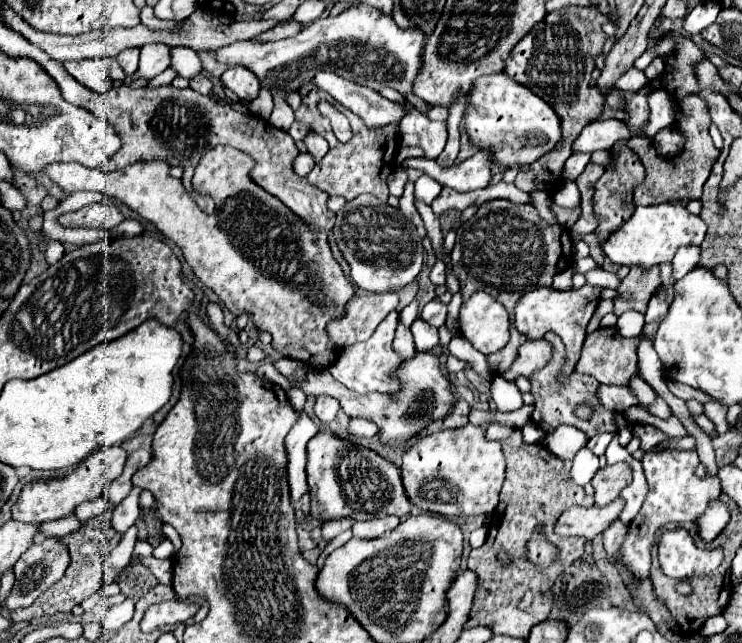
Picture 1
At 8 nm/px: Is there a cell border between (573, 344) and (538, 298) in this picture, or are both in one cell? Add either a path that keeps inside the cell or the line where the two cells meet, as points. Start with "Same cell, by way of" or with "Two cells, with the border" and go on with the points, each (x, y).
Same cell, by way of (558, 325)

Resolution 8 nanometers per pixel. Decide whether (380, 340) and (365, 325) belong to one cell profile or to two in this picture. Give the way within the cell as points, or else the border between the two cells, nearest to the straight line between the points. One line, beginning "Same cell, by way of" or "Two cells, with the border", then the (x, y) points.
Two cells, with the border (338, 354), (355, 343), (367, 341), (383, 322), (383, 319), (386, 319), (387, 315), (396, 311)

